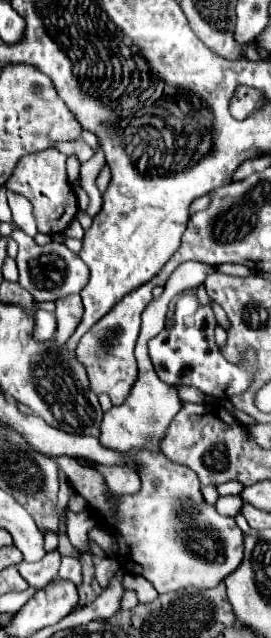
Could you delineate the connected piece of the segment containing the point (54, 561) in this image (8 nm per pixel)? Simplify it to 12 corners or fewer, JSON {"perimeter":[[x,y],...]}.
{"perimeter":[[59,552],[17,566],[31,588],[41,590],[57,578]]}

